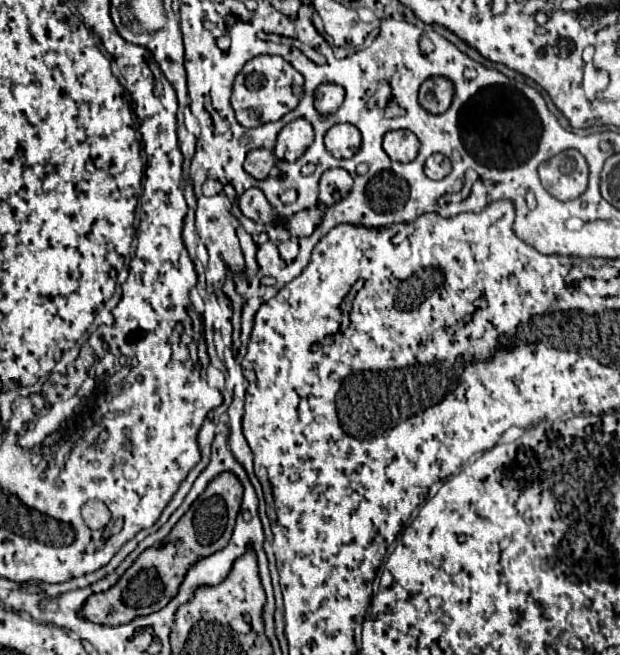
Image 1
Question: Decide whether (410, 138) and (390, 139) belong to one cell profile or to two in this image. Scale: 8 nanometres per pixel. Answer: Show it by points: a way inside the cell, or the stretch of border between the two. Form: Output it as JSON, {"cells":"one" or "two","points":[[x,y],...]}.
{"cells":"one","points":[[402,148]]}

